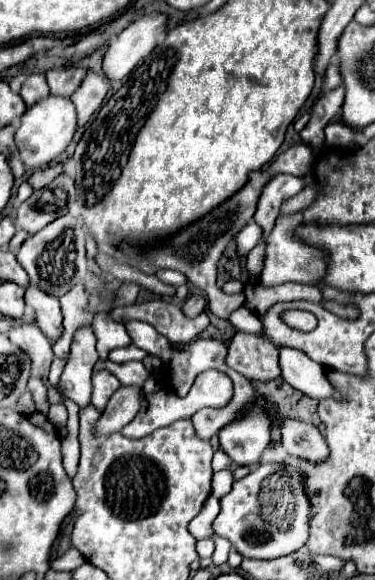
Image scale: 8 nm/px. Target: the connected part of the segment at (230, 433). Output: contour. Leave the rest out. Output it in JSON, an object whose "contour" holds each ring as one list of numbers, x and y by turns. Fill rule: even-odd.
{"contour":[[252,408,244,418,222,428,220,448,230,456,238,466,256,466,260,464,262,452,270,444,270,416,262,408]]}

